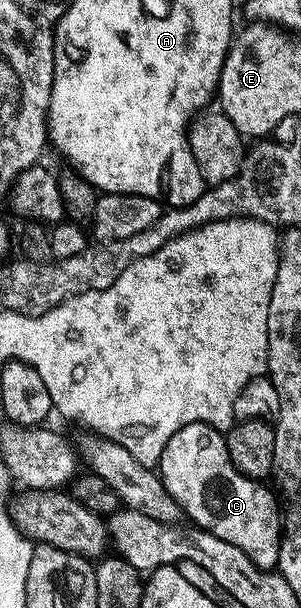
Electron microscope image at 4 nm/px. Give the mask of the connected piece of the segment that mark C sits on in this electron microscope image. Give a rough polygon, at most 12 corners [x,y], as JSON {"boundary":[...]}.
{"boundary":[[190,423],[160,476],[195,528],[277,568],[275,492],[232,465],[225,434]]}

